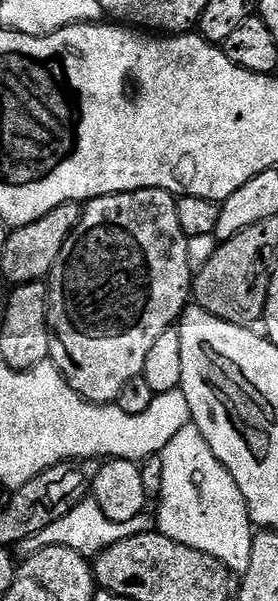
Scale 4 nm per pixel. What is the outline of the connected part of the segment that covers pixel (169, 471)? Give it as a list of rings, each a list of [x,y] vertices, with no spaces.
[[[192,422],[160,453],[164,462],[164,486],[157,501],[158,524],[145,511],[128,522],[112,522],[104,510],[92,498],[85,498],[72,510],[68,510],[62,518],[49,523],[44,530],[39,530],[31,537],[26,537],[16,546],[19,557],[34,556],[48,546],[68,546],[82,556],[93,558],[116,542],[124,542],[124,538],[132,538],[136,534],[157,531],[162,535],[188,546],[192,550],[200,550],[204,554],[212,554],[234,574],[245,574],[250,561],[250,551],[254,545],[255,529],[250,523],[250,511],[246,508],[244,494],[240,494],[240,486],[228,474],[228,470],[212,454],[212,446],[204,442],[204,434]]]

